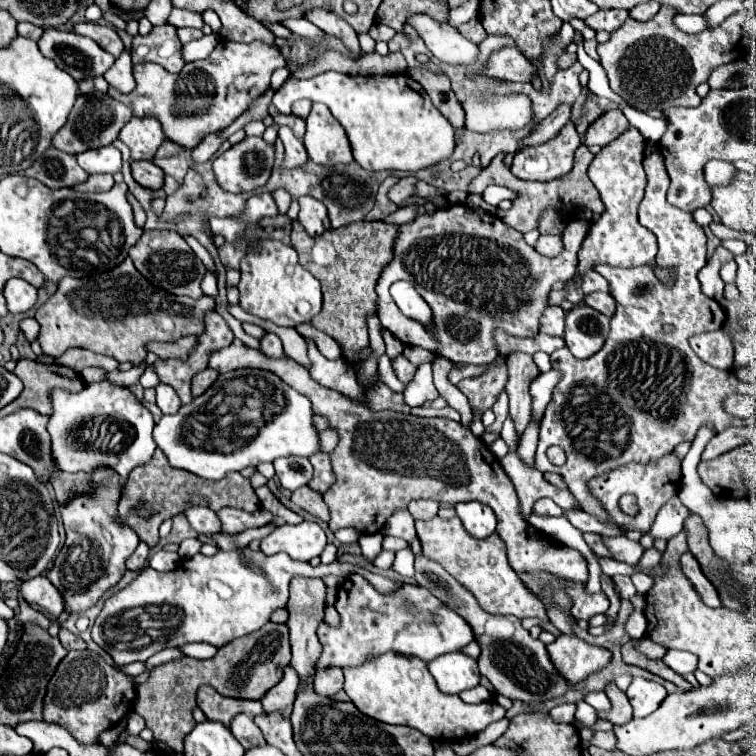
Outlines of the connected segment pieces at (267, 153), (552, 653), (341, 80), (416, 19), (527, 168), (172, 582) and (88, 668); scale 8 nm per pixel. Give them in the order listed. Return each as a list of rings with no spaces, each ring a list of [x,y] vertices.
[[[245,137],[241,143],[231,145],[223,155],[219,155],[215,159],[213,171],[215,171],[219,185],[225,191],[245,193],[245,191],[261,189],[267,183],[267,179],[271,177],[273,161],[275,161],[275,145],[273,143],[265,143],[263,137]]]
[[[559,635],[547,645],[547,653],[553,667],[571,685],[583,681],[589,673],[603,669],[611,661],[611,653],[607,649],[587,645],[573,635]]]
[[[327,71],[307,81],[287,81],[281,89],[273,95],[272,104],[281,113],[291,113],[291,105],[297,99],[309,99],[313,103],[325,103],[333,117],[343,125],[347,131],[353,157],[363,169],[367,171],[385,171],[385,169],[399,169],[399,171],[419,171],[429,165],[435,165],[447,159],[455,147],[455,131],[451,123],[439,113],[439,109],[431,103],[427,93],[405,73],[399,75],[367,75],[367,77],[351,77],[335,71]]]
[[[425,13],[409,15],[407,25],[411,25],[419,37],[425,41],[427,49],[445,63],[451,65],[469,65],[477,57],[477,45],[465,39],[455,27],[439,23]]]
[[[567,121],[561,133],[551,141],[535,147],[525,147],[515,153],[511,171],[523,181],[551,181],[565,175],[573,167],[573,153],[581,145],[581,137],[573,125]]]
[[[245,549],[245,557],[257,563],[263,573],[247,569],[237,551],[217,551],[211,557],[197,553],[169,573],[159,573],[151,567],[143,569],[131,585],[117,591],[105,601],[101,613],[91,627],[93,641],[113,657],[115,665],[127,665],[135,661],[147,661],[161,649],[179,647],[195,641],[223,647],[233,639],[245,637],[261,629],[275,609],[287,605],[289,581],[295,575],[347,577],[351,573],[359,573],[379,593],[393,593],[403,585],[403,581],[375,575],[363,567],[337,561],[331,565],[321,563],[319,567],[313,567],[309,563],[299,563],[287,557],[287,553],[263,557],[263,553],[251,549]]]
[[[87,649],[69,651],[47,685],[43,717],[47,723],[65,727],[77,741],[91,745],[97,743],[101,731],[111,729],[111,725],[117,725],[123,717],[127,717],[133,709],[133,703],[133,677],[119,673],[119,669],[113,665],[107,665],[99,653]]]

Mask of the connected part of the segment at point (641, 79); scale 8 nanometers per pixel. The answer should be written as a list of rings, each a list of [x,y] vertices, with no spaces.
[[[663,5],[659,13],[647,23],[629,17],[623,27],[611,33],[611,39],[607,43],[597,45],[599,63],[607,73],[611,89],[629,105],[641,111],[669,109],[675,105],[699,105],[701,99],[695,95],[695,87],[699,83],[705,83],[715,67],[747,57],[749,43],[751,49],[755,47],[755,41],[747,37],[741,21],[735,15],[727,17],[721,25],[713,29],[689,35],[675,27],[675,13],[677,11],[673,7]]]

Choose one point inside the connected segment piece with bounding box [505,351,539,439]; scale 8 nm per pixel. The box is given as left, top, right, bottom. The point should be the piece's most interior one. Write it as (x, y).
(522, 370)

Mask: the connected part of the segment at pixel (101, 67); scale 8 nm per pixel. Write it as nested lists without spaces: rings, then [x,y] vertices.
[[[45,29],[39,39],[39,49],[75,81],[101,77],[115,61],[115,57],[101,49],[93,39],[73,31]]]

